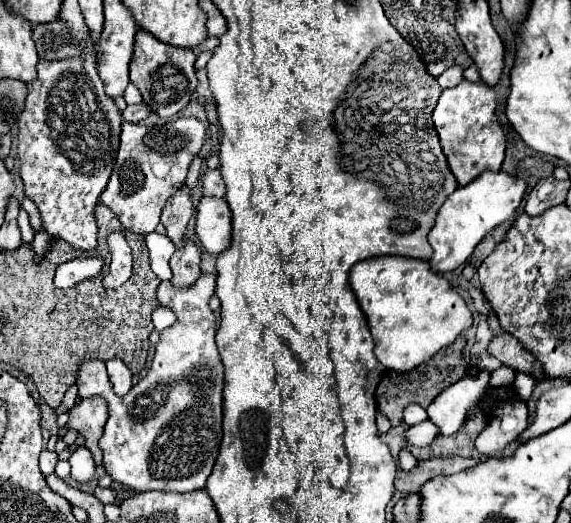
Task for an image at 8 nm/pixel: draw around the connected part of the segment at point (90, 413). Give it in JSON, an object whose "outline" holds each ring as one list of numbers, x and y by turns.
{"outline":[[103,397,83,399,69,411,69,429,77,429,85,437,85,447,93,453,95,465,101,467,101,449,99,439,103,435,103,427,107,423,107,401]]}

